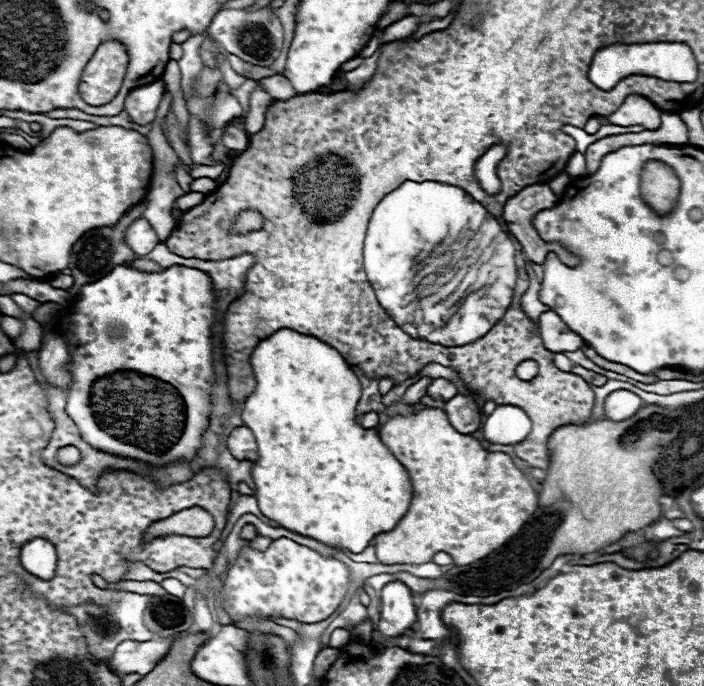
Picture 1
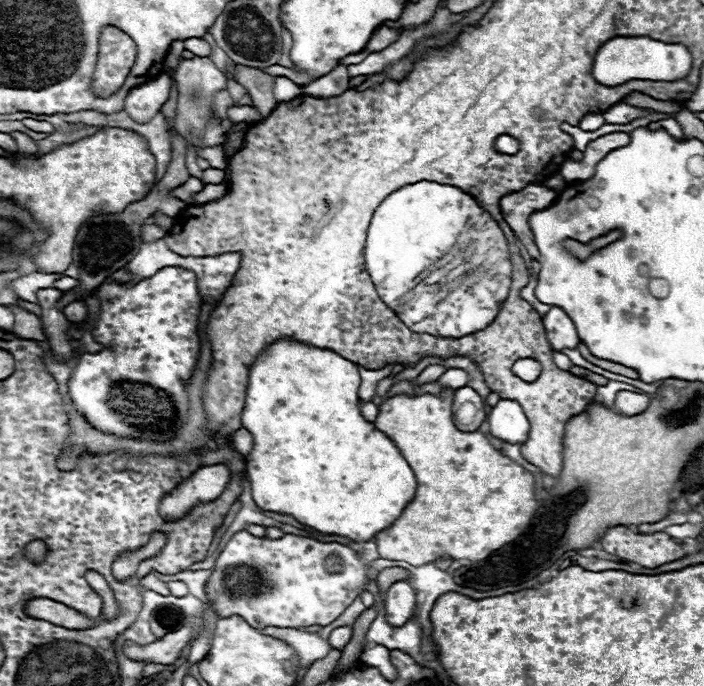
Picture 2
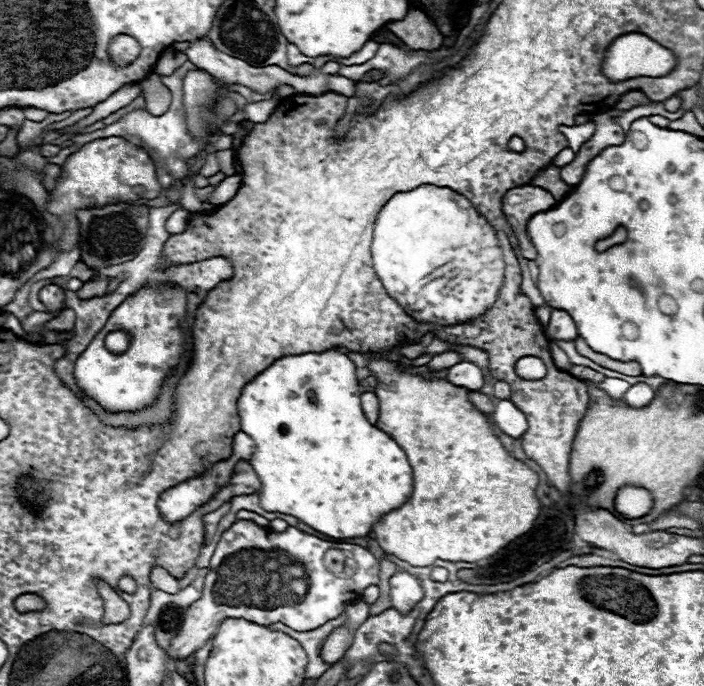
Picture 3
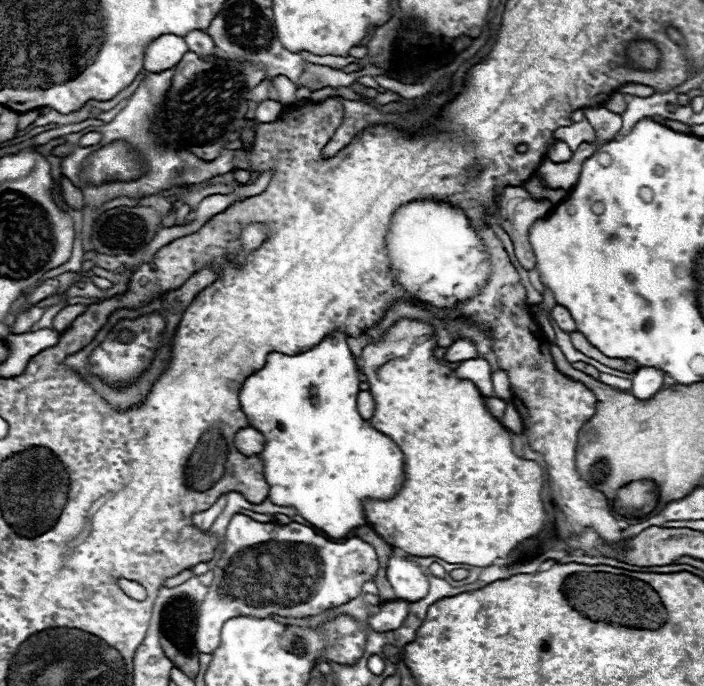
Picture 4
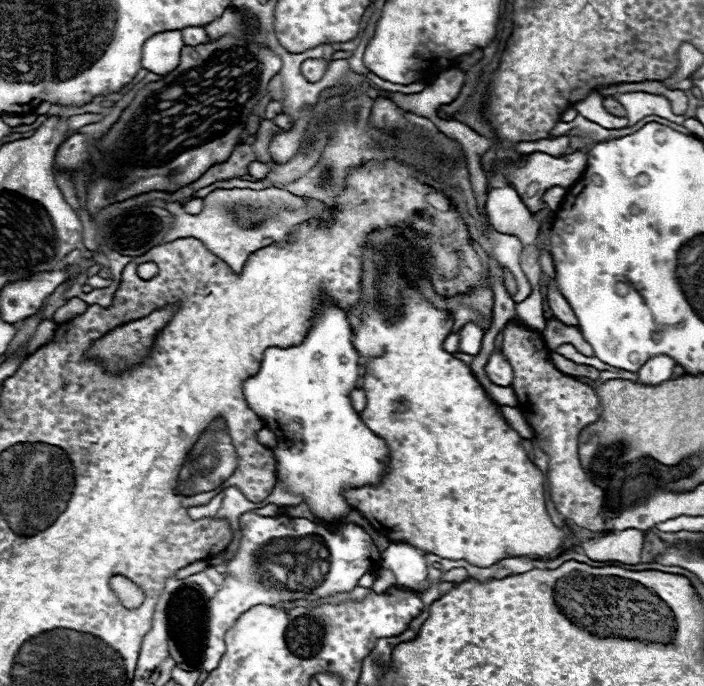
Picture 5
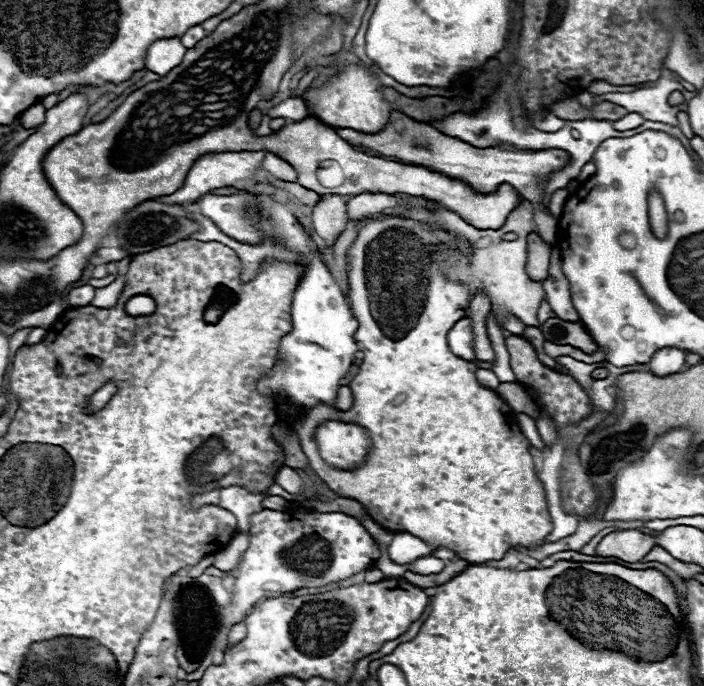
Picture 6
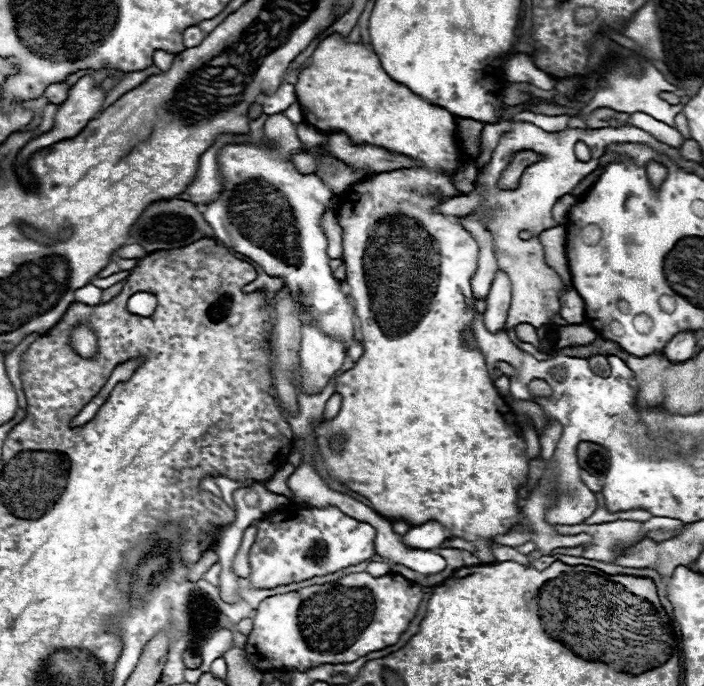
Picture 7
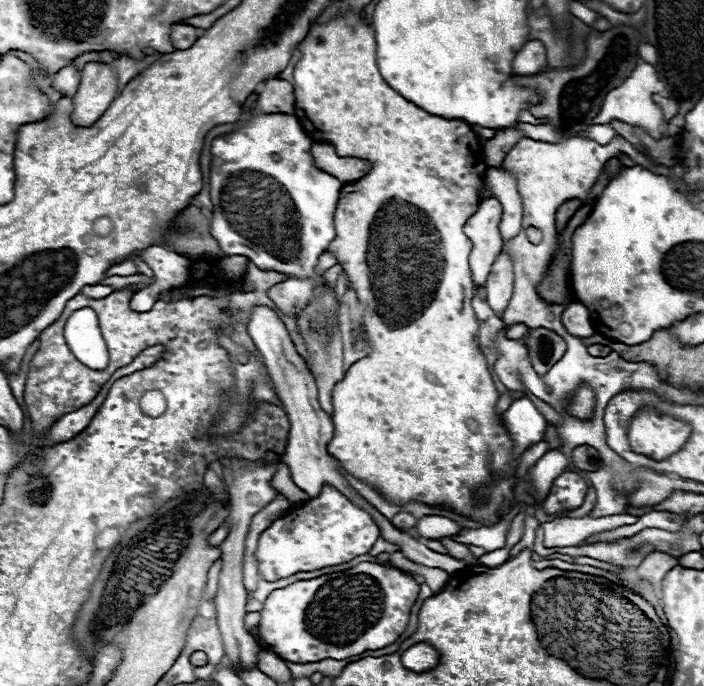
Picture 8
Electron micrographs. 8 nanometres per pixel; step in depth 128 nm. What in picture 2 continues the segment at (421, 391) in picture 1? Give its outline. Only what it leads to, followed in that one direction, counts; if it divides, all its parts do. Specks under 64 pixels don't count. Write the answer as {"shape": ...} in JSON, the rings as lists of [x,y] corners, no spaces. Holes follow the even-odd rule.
{"shape":[[[428,366],[428,368],[416,378],[416,384],[422,386],[422,384],[428,384],[428,382],[436,382],[444,372],[446,372],[444,366]]]}

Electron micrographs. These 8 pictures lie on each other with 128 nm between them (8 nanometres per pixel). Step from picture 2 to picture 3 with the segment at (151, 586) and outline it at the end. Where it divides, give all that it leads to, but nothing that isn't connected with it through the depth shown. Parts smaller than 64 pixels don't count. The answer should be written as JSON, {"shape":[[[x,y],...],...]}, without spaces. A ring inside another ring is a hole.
{"shape":[[[154,566],[152,568],[152,572],[150,572],[150,584],[152,584],[152,588],[162,590],[162,592],[168,592],[168,594],[176,594],[178,592],[178,578],[170,576],[160,566]]]}

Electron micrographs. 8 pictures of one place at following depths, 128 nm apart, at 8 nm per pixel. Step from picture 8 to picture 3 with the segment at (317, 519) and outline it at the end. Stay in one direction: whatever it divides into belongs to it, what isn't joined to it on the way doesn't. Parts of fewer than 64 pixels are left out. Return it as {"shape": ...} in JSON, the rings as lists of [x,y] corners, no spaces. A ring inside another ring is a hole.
{"shape":[[[238,520],[222,534],[206,574],[202,598],[186,610],[182,628],[164,652],[168,658],[186,658],[204,646],[226,618],[244,618],[262,626],[282,622],[300,632],[314,630],[338,618],[348,602],[360,598],[362,590],[374,584],[378,584],[378,562],[374,554],[362,546],[320,540],[292,526],[278,534],[250,520]],[[330,548],[344,550],[352,556],[356,564],[352,576],[340,578],[326,570],[324,552]]]}

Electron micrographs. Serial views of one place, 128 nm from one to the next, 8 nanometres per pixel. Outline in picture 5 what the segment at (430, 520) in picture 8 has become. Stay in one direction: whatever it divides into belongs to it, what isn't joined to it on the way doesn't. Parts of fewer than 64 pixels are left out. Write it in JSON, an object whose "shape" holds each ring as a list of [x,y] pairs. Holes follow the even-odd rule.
{"shape":[[[390,542],[390,546],[380,556],[380,566],[392,570],[392,574],[396,574],[396,586],[404,590],[420,592],[420,582],[428,578],[424,552],[404,542]]]}

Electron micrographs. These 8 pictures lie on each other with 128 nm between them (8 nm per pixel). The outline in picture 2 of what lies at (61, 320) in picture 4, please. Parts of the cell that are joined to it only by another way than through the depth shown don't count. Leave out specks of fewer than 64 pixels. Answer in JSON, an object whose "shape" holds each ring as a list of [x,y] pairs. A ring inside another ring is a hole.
{"shape":[[[72,302],[66,306],[66,318],[70,322],[82,322],[86,316],[86,304],[84,302]],[[8,306],[8,308],[12,310],[12,314],[14,314],[14,318],[16,318],[12,332],[14,332],[18,338],[32,338],[32,340],[36,340],[36,342],[44,340],[42,322],[40,322],[40,318],[38,318],[36,314],[32,314],[32,312],[28,312],[28,310],[20,308],[20,306]]]}

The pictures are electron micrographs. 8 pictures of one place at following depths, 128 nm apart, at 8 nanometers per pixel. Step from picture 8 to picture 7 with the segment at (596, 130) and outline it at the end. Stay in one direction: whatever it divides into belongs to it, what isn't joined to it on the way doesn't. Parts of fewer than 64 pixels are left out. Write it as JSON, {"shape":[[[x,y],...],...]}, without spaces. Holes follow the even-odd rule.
{"shape":[[[500,122],[500,124],[486,124],[482,130],[482,148],[486,152],[492,152],[496,146],[496,138],[508,130],[508,122]]]}

